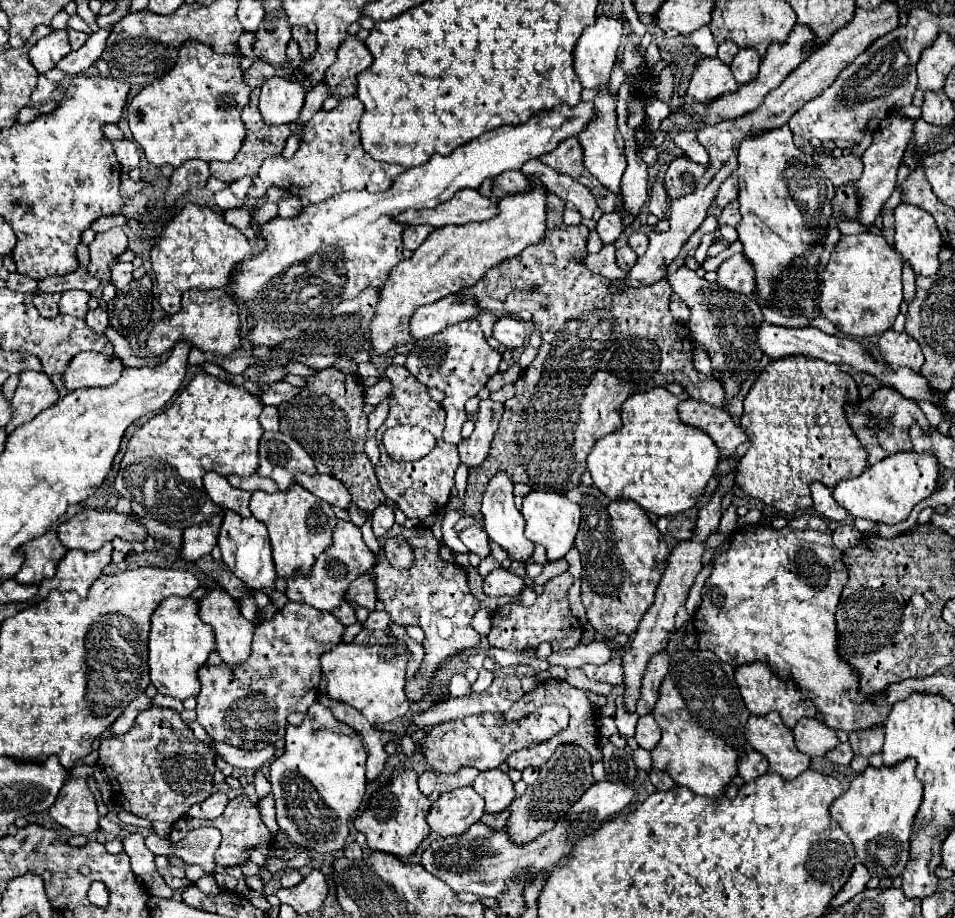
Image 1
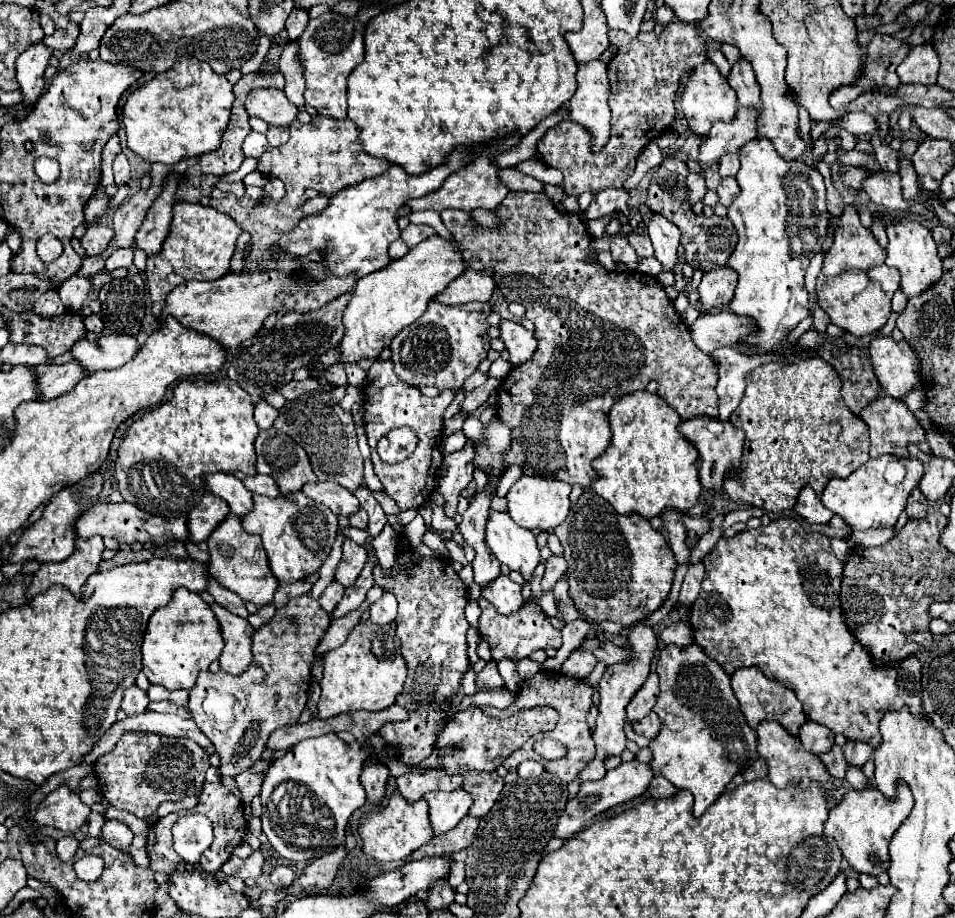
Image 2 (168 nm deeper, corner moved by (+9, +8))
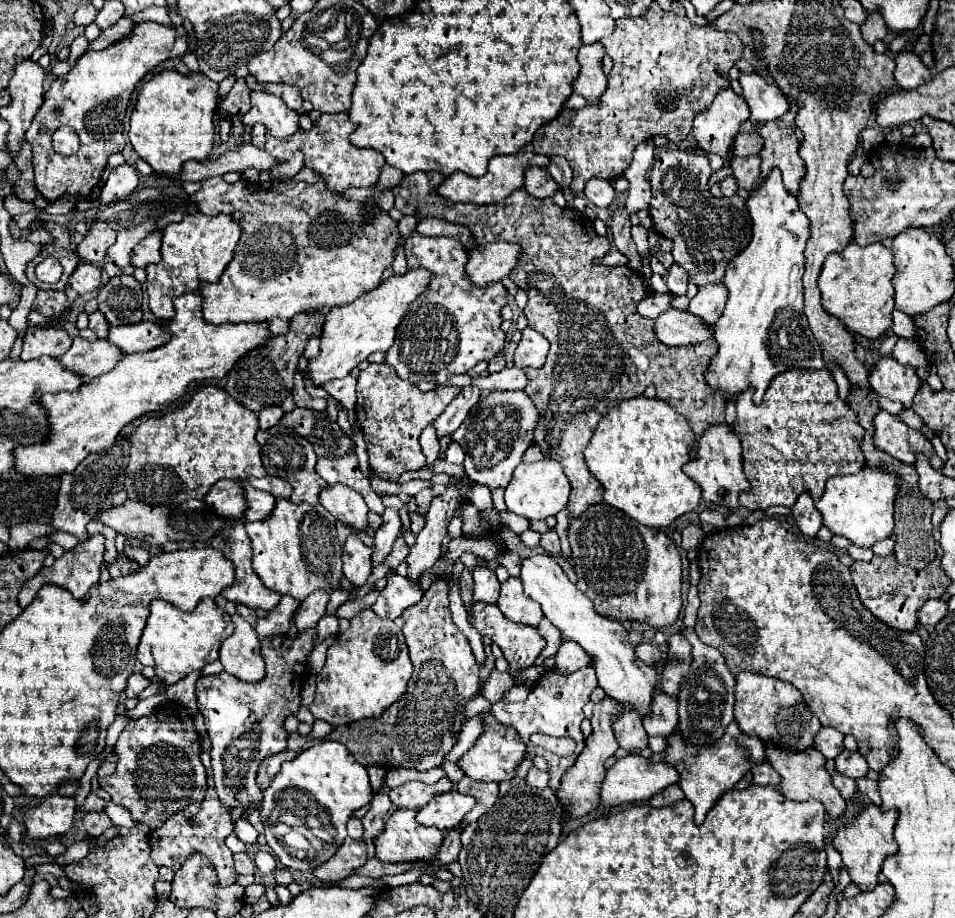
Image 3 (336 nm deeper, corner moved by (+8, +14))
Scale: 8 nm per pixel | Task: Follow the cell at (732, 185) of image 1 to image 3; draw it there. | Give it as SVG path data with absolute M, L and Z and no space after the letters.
M738 134L734 142L734 156L754 156L760 152L762 144L764 142L760 142L756 134Z

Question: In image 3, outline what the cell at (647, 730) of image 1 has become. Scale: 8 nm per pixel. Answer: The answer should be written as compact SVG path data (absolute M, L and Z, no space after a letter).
M658 692L652 700L652 716L644 720L644 730L648 732L648 736L670 736L676 730L676 724L676 698Z

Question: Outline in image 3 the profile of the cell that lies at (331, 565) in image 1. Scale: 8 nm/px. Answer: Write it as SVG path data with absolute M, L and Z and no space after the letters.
M350 534L344 552L342 552L342 562L344 562L344 576L354 584L354 586L364 586L370 572L372 572L372 560L370 560L372 550L356 536Z

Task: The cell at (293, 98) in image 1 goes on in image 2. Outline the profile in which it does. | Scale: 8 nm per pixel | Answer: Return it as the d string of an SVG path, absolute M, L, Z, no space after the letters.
M259 88L245 100L249 116L265 120L269 126L289 126L297 118L297 106L291 104L279 88Z

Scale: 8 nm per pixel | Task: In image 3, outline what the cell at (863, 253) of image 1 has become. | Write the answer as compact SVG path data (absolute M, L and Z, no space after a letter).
M850 242L844 252L840 254L828 254L828 258L822 264L822 272L818 276L818 288L822 292L822 306L830 316L836 316L844 322L846 330L856 332L868 340L880 338L892 324L892 310L894 310L894 286L892 278L896 276L896 266L892 262L892 250L882 246L880 242L870 244L866 248Z

